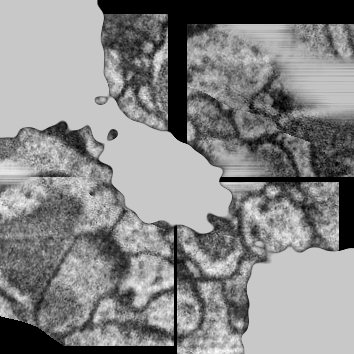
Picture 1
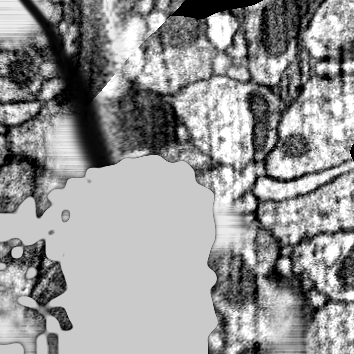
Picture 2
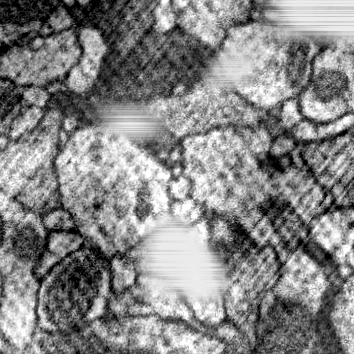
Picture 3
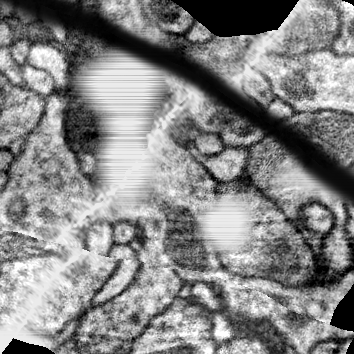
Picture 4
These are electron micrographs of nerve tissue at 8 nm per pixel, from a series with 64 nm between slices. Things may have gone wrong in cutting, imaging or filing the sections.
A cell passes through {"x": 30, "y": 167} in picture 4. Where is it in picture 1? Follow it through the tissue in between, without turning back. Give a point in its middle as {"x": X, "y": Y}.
{"x": 277, "y": 232}

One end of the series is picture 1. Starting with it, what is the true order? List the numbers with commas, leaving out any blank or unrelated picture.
1, 3, 2, 4

